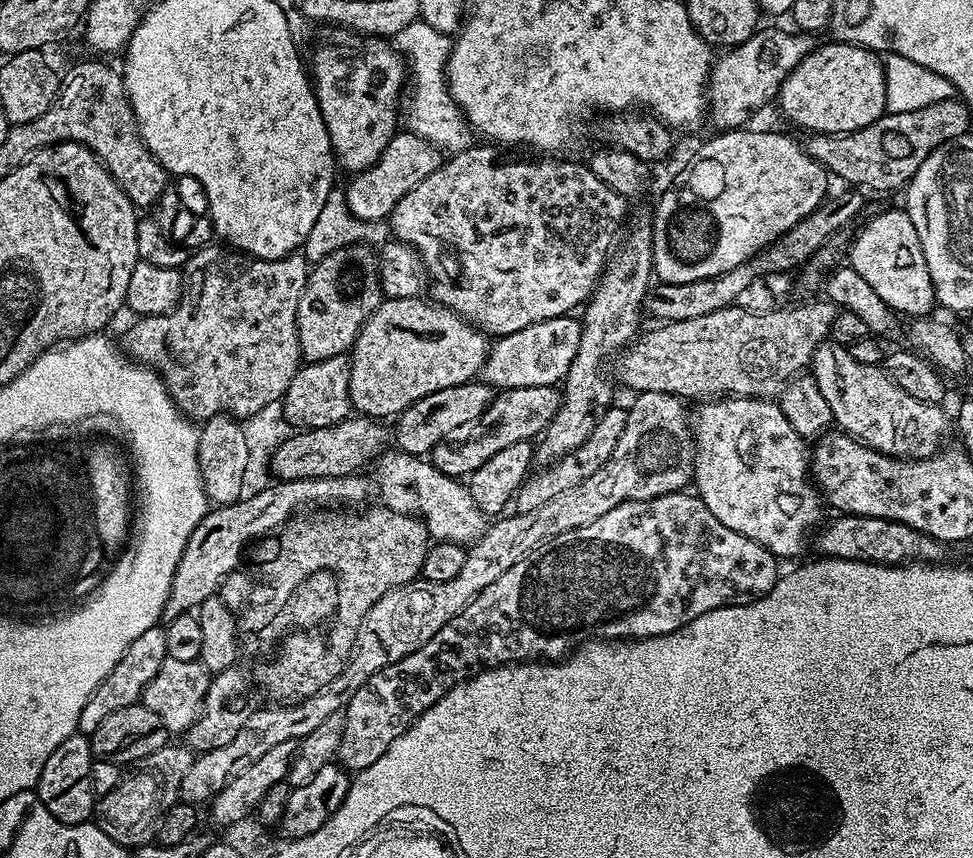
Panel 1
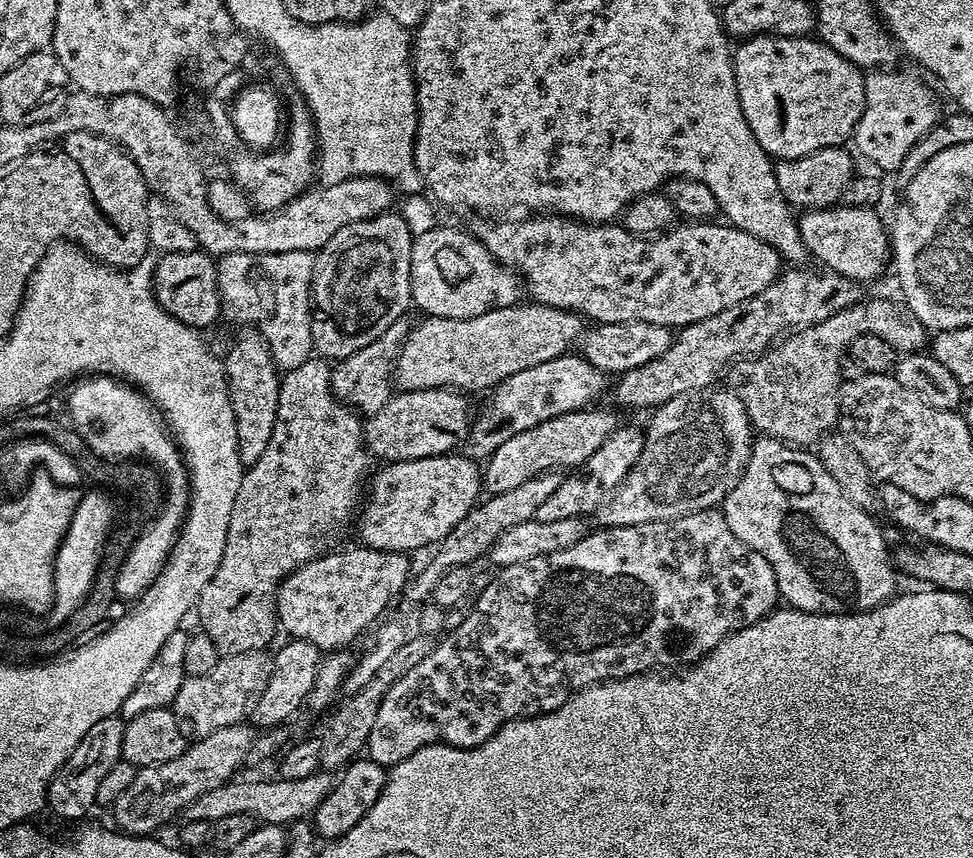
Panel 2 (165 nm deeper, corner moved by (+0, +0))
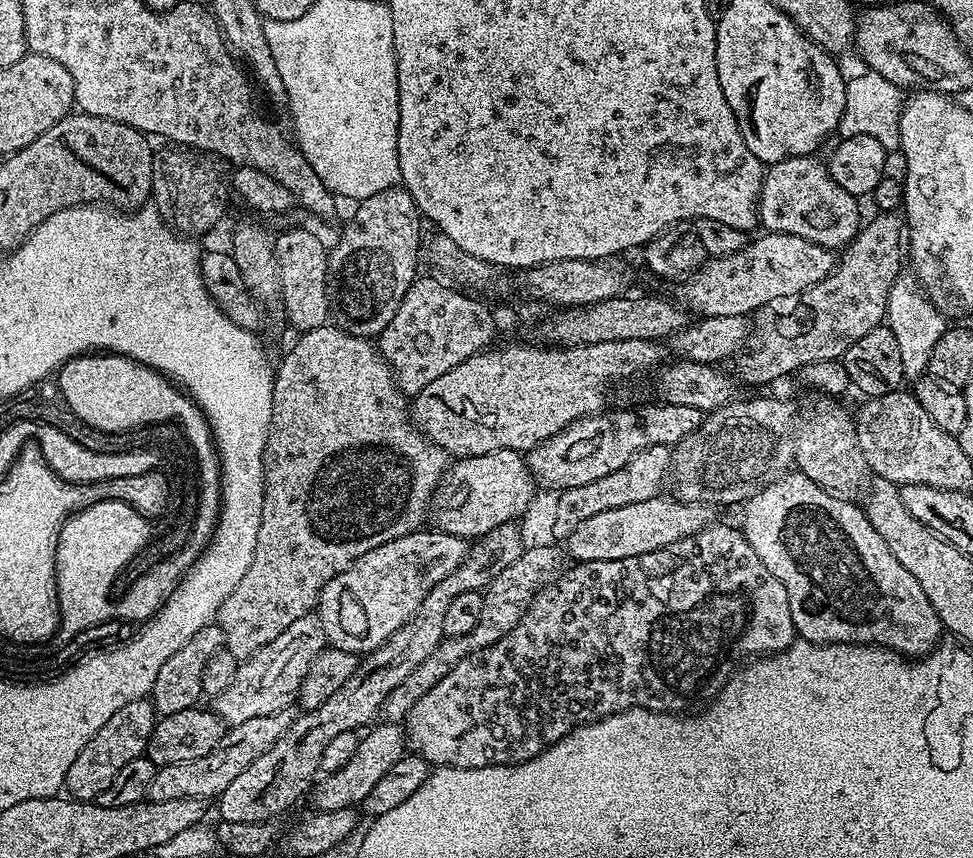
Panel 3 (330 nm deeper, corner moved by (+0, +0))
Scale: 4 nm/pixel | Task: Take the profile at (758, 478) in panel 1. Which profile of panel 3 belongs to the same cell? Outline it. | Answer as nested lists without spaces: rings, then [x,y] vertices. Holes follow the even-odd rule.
[[[789,470],[773,484],[750,497],[742,511],[742,531],[754,554],[758,554],[758,558],[762,558],[762,566],[766,566],[766,570],[770,570],[770,574],[774,574],[774,578],[778,578],[778,582],[786,586],[786,594],[790,598],[790,614],[799,639],[808,640],[811,644],[874,644],[877,648],[890,648],[893,652],[899,652],[905,658],[923,658],[941,643],[942,625],[934,606],[930,606],[930,598],[926,598],[926,590],[922,590],[922,586],[918,586],[918,578],[914,578],[914,574],[910,574],[910,570],[906,570],[906,566],[902,566],[902,562],[898,562],[898,558],[890,554],[890,546],[886,546],[886,542],[882,542],[882,534],[878,534],[874,526],[870,526],[868,513],[859,503],[834,498],[826,490],[822,490],[822,486],[810,482],[810,478],[806,478],[800,471]]]

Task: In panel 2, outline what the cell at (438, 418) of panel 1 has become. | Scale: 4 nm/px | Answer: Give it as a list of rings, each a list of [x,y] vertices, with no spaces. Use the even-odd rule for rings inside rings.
[[[565,354],[550,362],[538,362],[538,366],[530,366],[530,370],[518,370],[518,374],[510,374],[502,383],[491,389],[488,401],[480,412],[480,417],[471,421],[468,434],[462,444],[465,456],[477,462],[483,462],[507,442],[514,434],[522,434],[522,430],[530,430],[550,418],[558,418],[558,414],[579,412],[593,403],[592,400],[600,391],[607,389],[609,377],[600,368],[584,359],[583,355]]]

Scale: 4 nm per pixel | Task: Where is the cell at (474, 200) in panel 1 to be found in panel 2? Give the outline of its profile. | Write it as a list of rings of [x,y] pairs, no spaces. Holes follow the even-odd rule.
[[[528,214],[525,220],[504,220],[501,224],[492,224],[488,228],[486,243],[490,254],[506,267],[515,270],[522,277],[523,287],[526,289],[533,301],[555,308],[568,308],[572,312],[579,312],[581,317],[587,318],[596,324],[613,324],[614,322],[650,322],[654,326],[679,330],[694,322],[702,322],[702,318],[710,318],[730,306],[738,306],[738,302],[746,302],[746,298],[754,298],[766,286],[776,281],[776,277],[782,271],[782,257],[774,246],[754,238],[754,234],[746,234],[746,230],[733,228],[727,222],[680,222],[671,230],[663,234],[653,235],[651,238],[637,236],[629,232],[627,228],[616,222],[605,222],[602,224],[590,224],[573,220],[570,216],[559,214]]]

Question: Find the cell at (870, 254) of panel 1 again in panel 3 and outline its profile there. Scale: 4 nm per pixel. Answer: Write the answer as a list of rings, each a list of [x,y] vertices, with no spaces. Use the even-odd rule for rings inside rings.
[[[795,156],[771,165],[765,171],[764,184],[760,187],[758,220],[761,225],[765,224],[763,227],[769,232],[794,234],[823,248],[840,250],[851,244],[862,227],[860,208],[856,204],[859,204],[857,197],[846,194],[846,190],[842,190],[842,186],[838,186],[838,182],[832,180],[827,167],[821,161],[819,164],[812,156]]]

